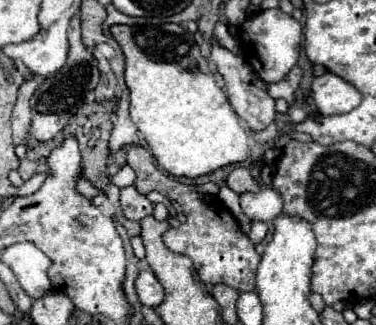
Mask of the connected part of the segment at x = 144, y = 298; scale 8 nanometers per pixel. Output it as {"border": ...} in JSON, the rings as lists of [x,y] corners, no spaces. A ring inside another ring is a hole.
{"border":[[[150,268],[142,270],[138,274],[138,280],[136,280],[136,290],[138,290],[138,298],[142,304],[146,306],[152,306],[156,308],[158,304],[162,304],[164,300],[164,288],[162,284],[156,280],[154,272]]]}

